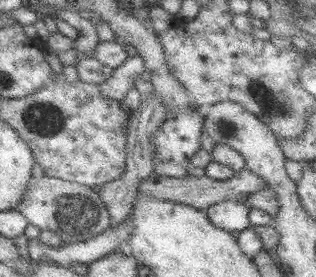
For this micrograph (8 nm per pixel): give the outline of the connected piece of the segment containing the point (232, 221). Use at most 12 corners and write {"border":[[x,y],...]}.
{"border":[[226,200],[209,209],[221,229],[243,232],[253,226],[253,208]]}

